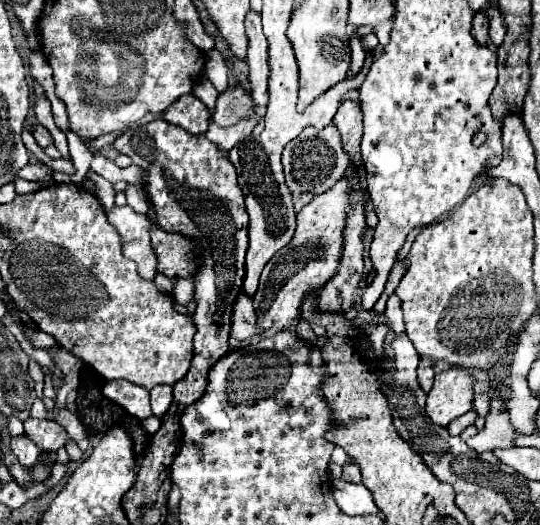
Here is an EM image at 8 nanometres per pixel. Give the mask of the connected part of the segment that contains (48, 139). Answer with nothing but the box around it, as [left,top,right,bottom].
[33,125,53,149]

